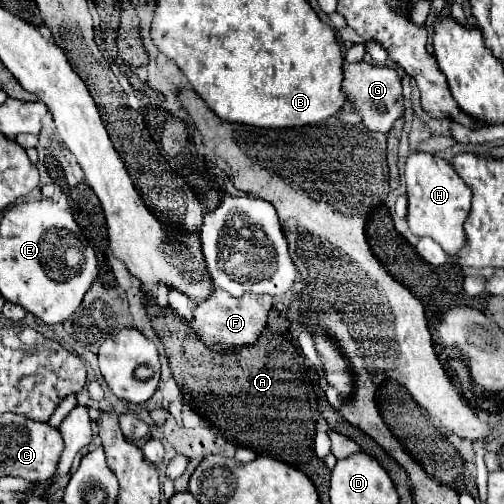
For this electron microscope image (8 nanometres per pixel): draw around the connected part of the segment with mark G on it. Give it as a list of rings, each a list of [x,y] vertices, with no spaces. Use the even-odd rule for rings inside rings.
[[[345,63],[345,81],[343,89],[349,95],[349,101],[355,103],[355,111],[363,117],[363,123],[371,131],[387,133],[397,119],[403,117],[403,87],[395,69],[375,67],[369,63]]]

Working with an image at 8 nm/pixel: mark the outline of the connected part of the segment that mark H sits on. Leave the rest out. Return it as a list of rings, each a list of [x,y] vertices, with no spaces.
[[[413,153],[407,159],[405,165],[405,181],[407,181],[407,197],[409,197],[409,227],[417,237],[431,237],[433,241],[437,241],[443,251],[447,253],[447,257],[451,257],[453,263],[459,263],[459,253],[465,247],[465,231],[463,231],[463,223],[465,217],[469,215],[471,209],[471,189],[461,181],[461,177],[455,173],[455,169],[451,167],[451,163],[439,155],[433,153]]]

